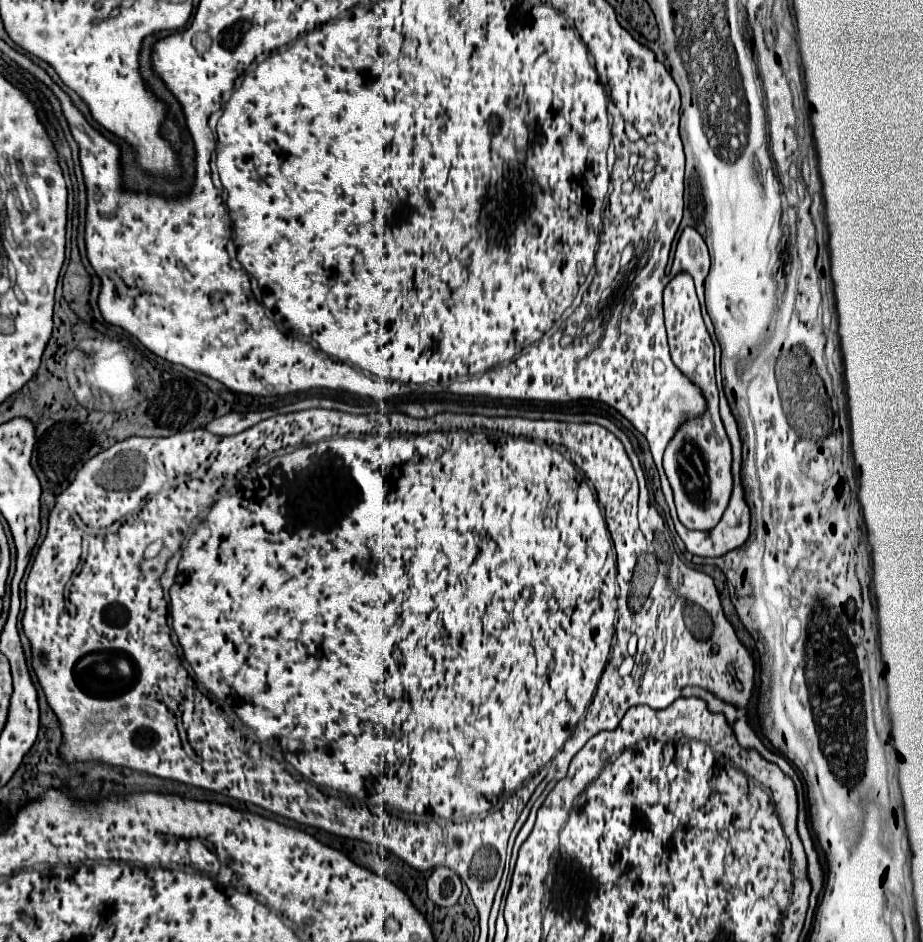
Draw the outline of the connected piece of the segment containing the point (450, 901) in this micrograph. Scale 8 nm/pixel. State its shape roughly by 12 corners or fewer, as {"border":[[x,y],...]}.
{"border":[[436,868],[428,898],[444,908],[458,904],[462,880],[454,870]]}

